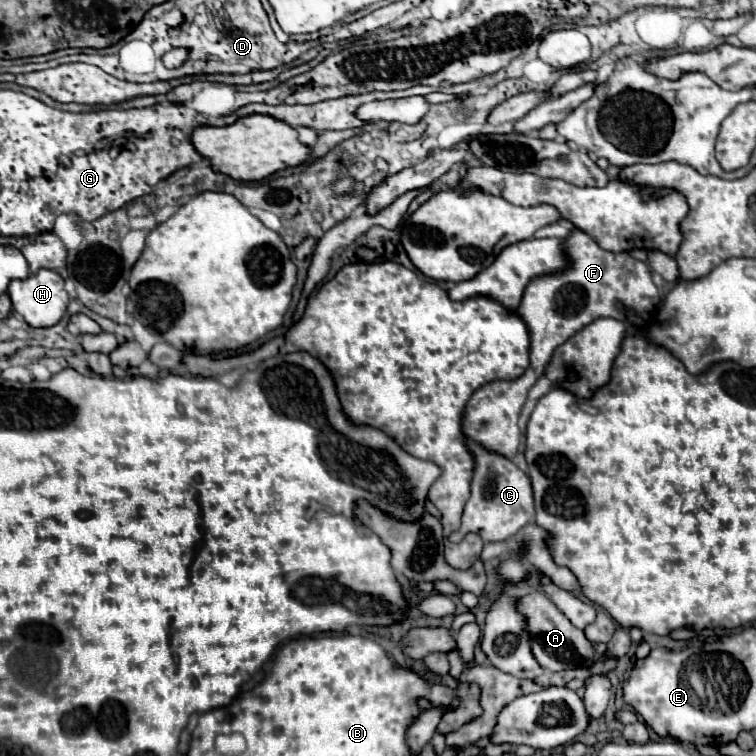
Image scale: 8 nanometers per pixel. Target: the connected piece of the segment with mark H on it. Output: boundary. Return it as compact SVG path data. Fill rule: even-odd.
M39 270L27 280L13 280L9 284L9 296L13 310L33 328L55 326L69 304L63 278L53 270Z

